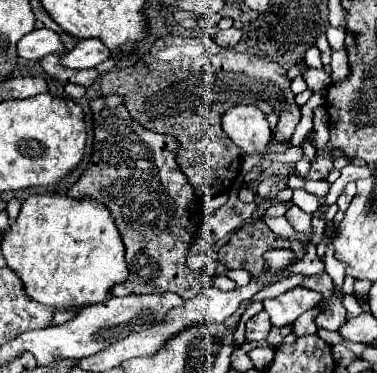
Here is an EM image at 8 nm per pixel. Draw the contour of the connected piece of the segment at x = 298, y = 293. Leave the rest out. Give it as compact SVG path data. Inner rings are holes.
M295 286L277 298L263 300L263 308L271 316L271 324L281 328L285 324L293 324L303 312L313 308L321 298L323 296L315 290L309 290L305 286Z

